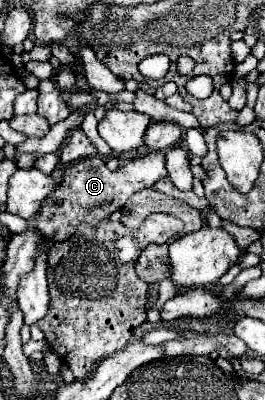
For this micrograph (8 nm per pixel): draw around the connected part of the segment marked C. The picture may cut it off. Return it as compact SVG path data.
M159 152L129 160L125 166L119 166L115 172L111 172L105 166L105 160L99 156L79 160L65 168L59 186L51 192L51 196L43 200L43 206L35 220L35 228L39 228L43 234L47 234L57 242L67 240L69 236L75 234L79 224L85 222L99 226L103 218L111 216L115 210L121 210L131 194L143 188L151 188L163 176L167 176L167 170L165 170L165 158Z

